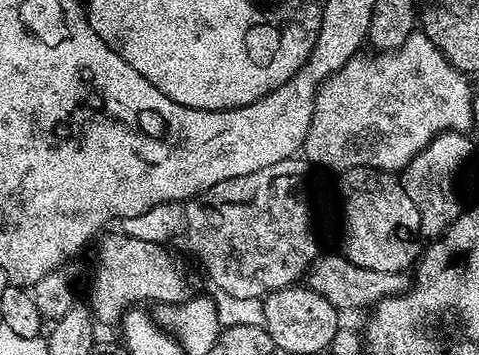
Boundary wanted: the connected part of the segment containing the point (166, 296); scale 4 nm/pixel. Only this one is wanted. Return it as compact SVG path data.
M107 232L100 240L98 247L98 257L96 259L96 267L92 277L92 285L90 287L90 306L93 316L106 323L114 324L119 322L128 309L135 305L143 304L144 300L154 301L153 303L178 305L180 302L190 301L191 298L197 296L201 290L199 275L190 272L187 265L178 259L169 249L167 244L148 243L147 240L136 239L130 237L123 232L118 233Z

